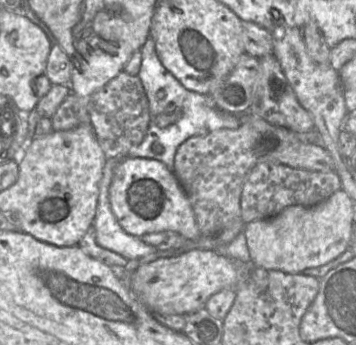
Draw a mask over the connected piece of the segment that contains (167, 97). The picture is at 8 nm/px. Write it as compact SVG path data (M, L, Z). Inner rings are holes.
M148 37L142 46L141 56L142 62L138 77L149 101L150 123L144 140L128 152L128 157L158 160L174 172L174 160L178 147L190 137L198 135L200 129L206 128L211 132L222 128L236 129L240 126L240 116L218 109L209 95L199 94L185 88L163 66L157 56L155 42L151 37ZM169 112L180 113L180 118L168 127L158 127L156 124L157 116L169 114Z

